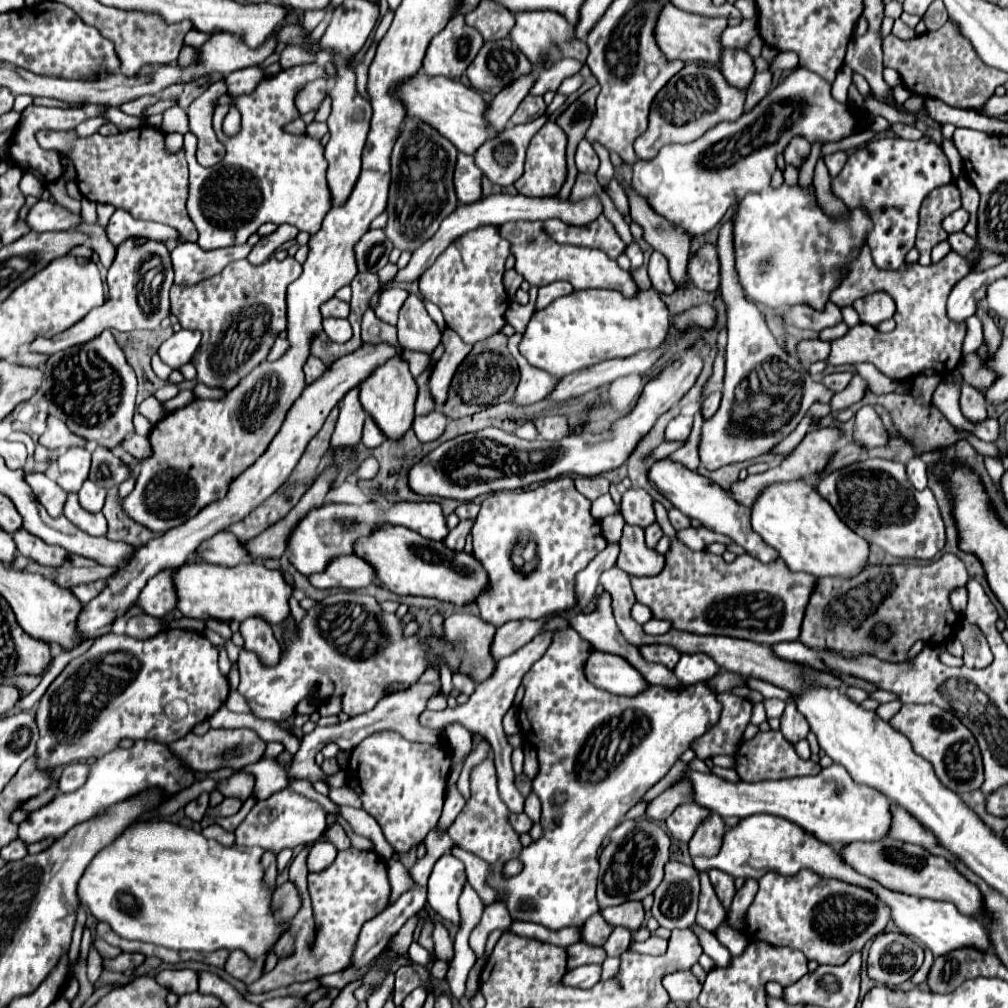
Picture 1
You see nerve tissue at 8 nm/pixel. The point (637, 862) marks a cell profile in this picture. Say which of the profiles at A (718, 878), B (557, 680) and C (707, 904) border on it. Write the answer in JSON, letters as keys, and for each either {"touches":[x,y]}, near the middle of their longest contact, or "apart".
{"A":"apart","B":{"touches":[599,851]},"C":"apart"}

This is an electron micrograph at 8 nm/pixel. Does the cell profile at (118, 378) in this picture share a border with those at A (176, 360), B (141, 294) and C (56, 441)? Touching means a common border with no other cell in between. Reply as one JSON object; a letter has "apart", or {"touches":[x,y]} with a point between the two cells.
{"A":"apart","B":{"touches":[80,344]},"C":{"touches":[67,426]}}

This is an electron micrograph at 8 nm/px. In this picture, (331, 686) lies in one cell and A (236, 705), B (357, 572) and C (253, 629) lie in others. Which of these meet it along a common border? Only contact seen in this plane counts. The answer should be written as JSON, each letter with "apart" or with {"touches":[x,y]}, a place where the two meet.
{"A":{"touches":[244,698]},"B":{"touches":[349,589]},"C":{"touches":[260,661]}}

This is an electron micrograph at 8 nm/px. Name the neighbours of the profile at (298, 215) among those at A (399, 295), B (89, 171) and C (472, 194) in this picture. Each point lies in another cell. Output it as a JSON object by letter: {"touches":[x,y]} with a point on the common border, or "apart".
{"A":"apart","B":{"touches":[187,196]},"C":"apart"}

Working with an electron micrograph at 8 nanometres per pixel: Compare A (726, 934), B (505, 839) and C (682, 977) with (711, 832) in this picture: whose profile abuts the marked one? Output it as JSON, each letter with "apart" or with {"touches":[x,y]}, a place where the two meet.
{"A":"apart","B":"apart","C":"apart"}

